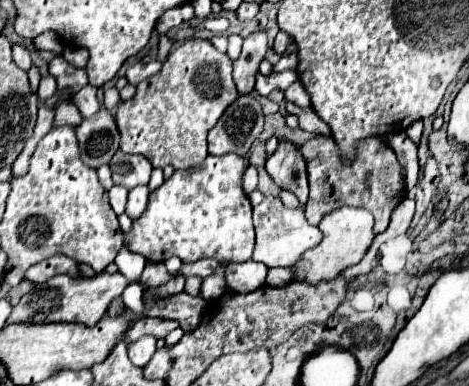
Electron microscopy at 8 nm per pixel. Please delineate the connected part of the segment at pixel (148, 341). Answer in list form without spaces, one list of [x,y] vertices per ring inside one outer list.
[[[143,336],[137,342],[131,342],[129,344],[129,360],[135,366],[143,368],[153,358],[155,344],[157,344],[157,338],[153,338],[153,336]]]

